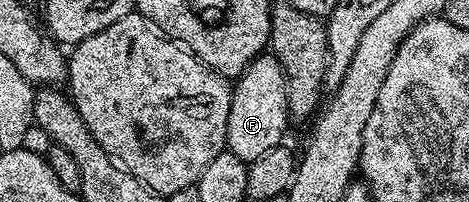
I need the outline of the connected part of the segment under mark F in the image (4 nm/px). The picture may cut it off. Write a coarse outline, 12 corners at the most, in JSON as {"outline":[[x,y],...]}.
{"outline":[[258,55],[234,80],[226,150],[250,164],[289,128],[285,73]]}

